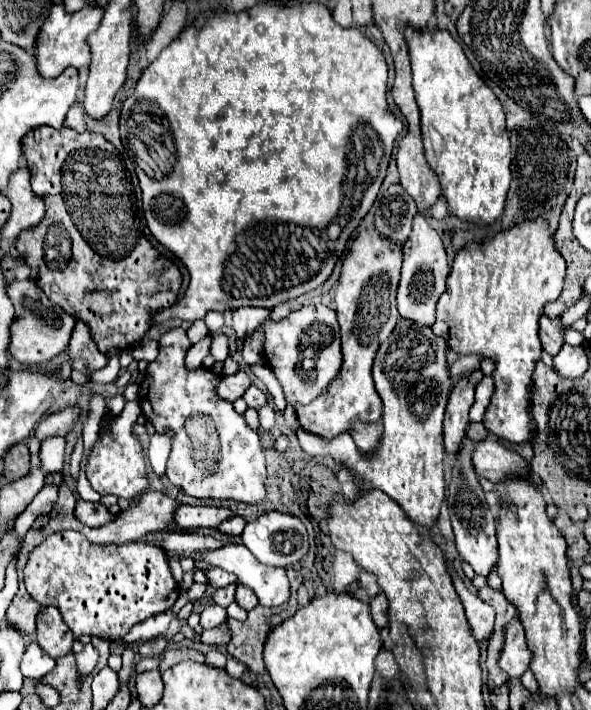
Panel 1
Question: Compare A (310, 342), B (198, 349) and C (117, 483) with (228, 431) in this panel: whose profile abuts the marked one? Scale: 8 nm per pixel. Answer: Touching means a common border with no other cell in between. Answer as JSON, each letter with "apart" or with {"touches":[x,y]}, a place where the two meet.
{"A":"apart","B":{"touches":[185,361]},"C":{"touches":[140,406]}}

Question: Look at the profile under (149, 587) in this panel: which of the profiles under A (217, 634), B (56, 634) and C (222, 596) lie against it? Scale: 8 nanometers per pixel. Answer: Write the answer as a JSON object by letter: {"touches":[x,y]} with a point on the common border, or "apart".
{"A":"apart","B":{"touches":[62,618]},"C":"apart"}

